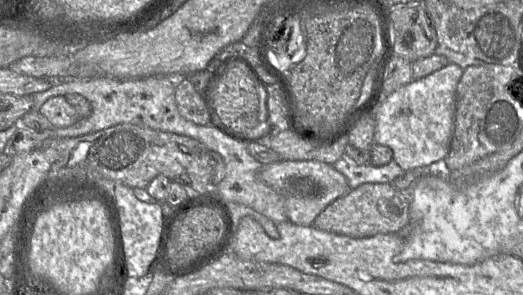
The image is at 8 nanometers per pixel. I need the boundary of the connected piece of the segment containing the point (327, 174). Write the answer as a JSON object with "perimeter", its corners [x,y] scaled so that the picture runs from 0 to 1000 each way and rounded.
{"perimeter":[[[535,542],[503,559],[495,610],[545,675],[545,715],[556,756],[574,766],[598,763],[606,732],[637,681],[662,661],[671,641],[637,559],[606,546]]]}

